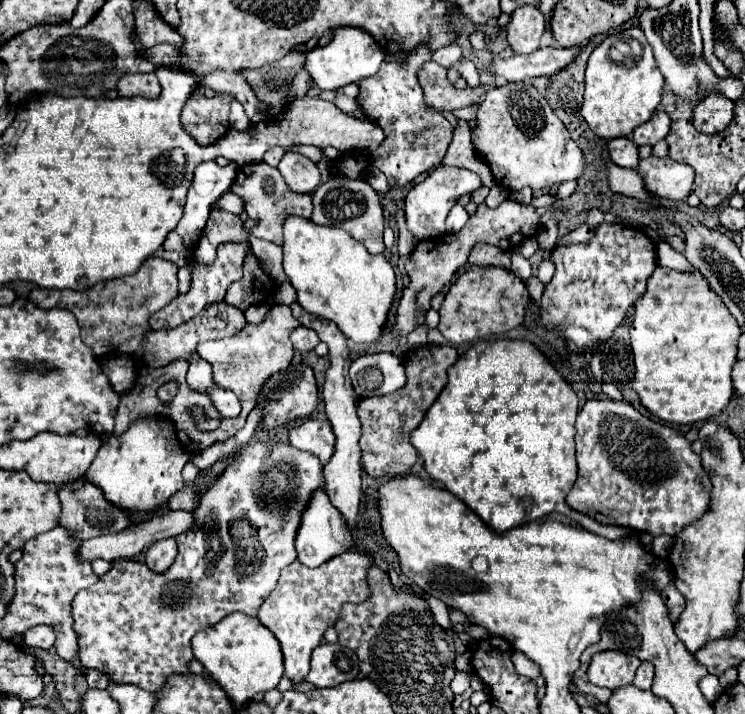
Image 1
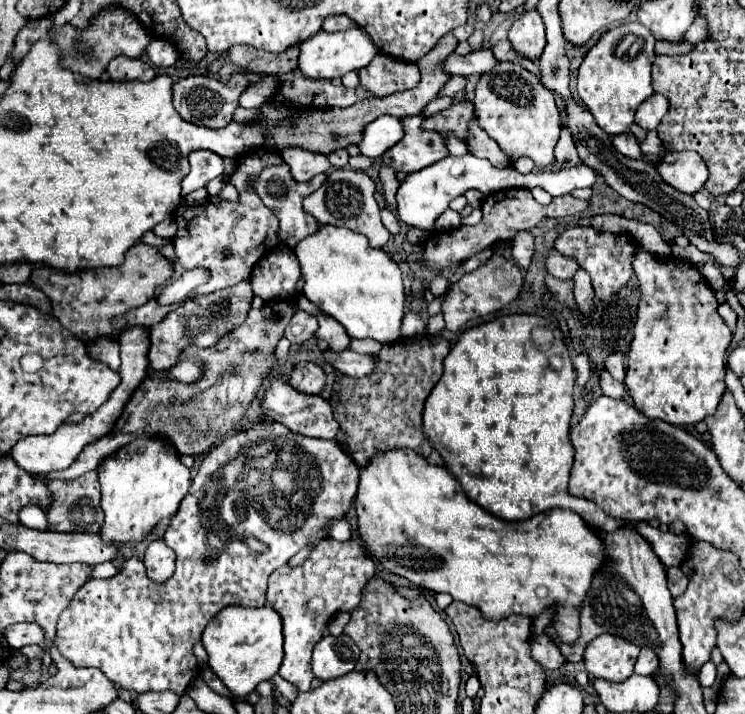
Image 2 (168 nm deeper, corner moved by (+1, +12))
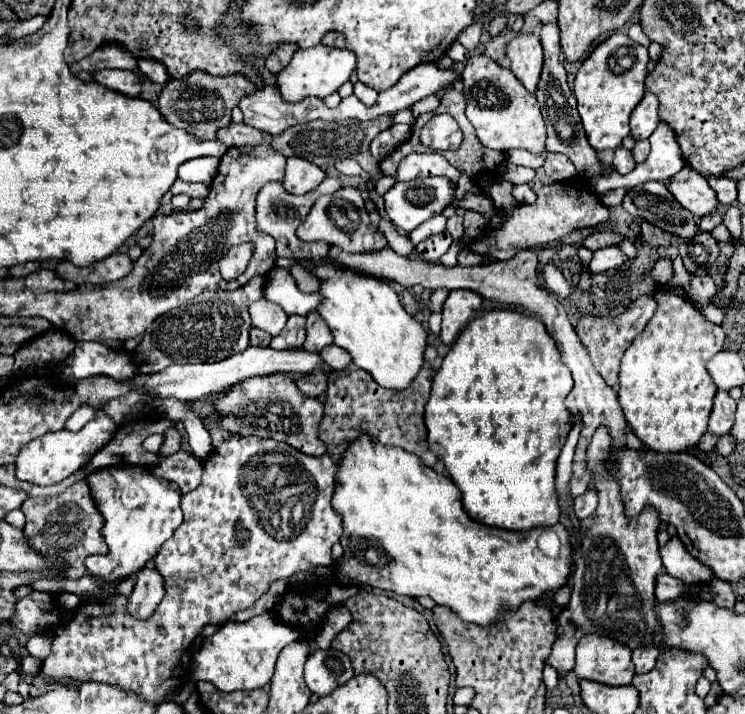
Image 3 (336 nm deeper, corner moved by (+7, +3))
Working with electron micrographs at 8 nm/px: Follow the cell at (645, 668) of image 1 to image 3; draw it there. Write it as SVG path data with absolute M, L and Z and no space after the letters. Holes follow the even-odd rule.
M635 649L633 651L633 663L637 673L649 673L655 665L659 651L657 649Z

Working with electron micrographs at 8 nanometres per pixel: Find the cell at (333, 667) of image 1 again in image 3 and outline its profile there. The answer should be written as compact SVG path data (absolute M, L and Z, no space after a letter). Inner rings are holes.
M317 649L305 663L305 683L311 693L323 697L353 677L351 661L337 649Z

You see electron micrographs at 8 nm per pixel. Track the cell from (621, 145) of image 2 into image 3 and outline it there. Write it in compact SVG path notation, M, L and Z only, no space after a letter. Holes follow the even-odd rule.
M617 147L615 149L615 159L613 159L613 169L619 171L619 173L629 173L631 169L635 167L635 159L633 159L633 153L625 147Z

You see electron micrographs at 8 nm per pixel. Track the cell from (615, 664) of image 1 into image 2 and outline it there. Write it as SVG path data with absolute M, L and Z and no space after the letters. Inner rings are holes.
M601 634L585 646L583 662L593 678L623 682L633 674L637 654L639 646L611 634Z

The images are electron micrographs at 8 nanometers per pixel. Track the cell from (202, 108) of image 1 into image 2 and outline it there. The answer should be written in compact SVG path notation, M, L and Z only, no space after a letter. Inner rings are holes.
M233 72L229 76L229 80L221 82L215 78L209 78L205 74L191 74L191 76L183 76L181 80L177 80L173 84L173 106L175 110L181 114L183 120L199 124L199 126L207 126L207 128L223 128L231 122L235 108L239 106L239 96L245 88L251 86L249 80L249 72Z

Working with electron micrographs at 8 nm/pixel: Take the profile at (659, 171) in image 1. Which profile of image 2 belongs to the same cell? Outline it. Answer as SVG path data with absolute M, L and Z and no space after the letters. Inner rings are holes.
M671 152L663 158L657 170L667 184L685 194L703 190L709 176L703 158L699 158L695 152Z

